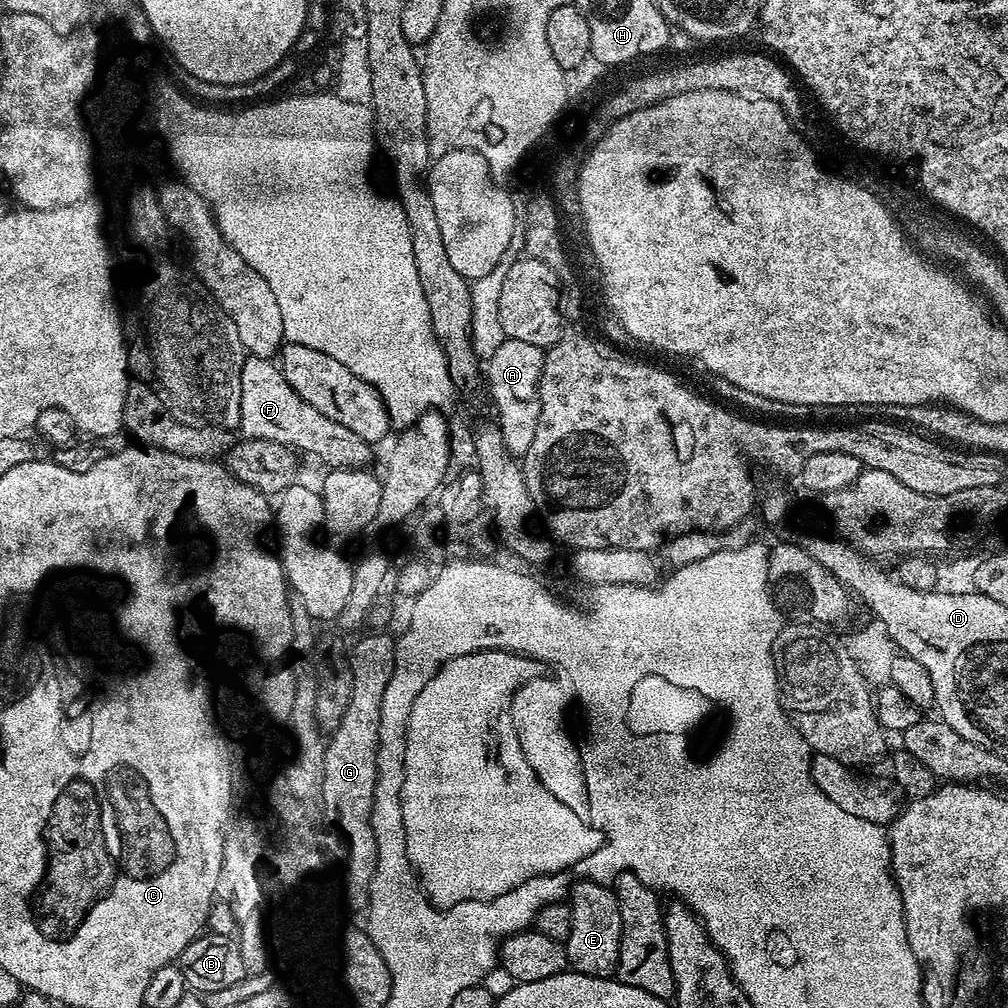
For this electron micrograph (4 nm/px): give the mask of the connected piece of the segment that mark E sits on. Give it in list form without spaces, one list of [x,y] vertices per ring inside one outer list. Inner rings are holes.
[[[585,878],[572,885],[566,903],[572,907],[570,934],[563,941],[568,968],[587,976],[611,977],[618,966],[622,942],[622,914],[615,891],[599,879]]]

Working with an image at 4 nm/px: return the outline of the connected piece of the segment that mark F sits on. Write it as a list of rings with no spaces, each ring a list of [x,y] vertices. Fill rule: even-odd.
[[[249,355],[242,366],[240,379],[240,427],[239,435],[246,440],[273,440],[279,444],[286,444],[301,453],[313,452],[322,463],[334,468],[368,468],[371,465],[373,445],[366,442],[359,434],[353,434],[348,427],[334,422],[334,418],[326,418],[326,414],[318,414],[310,402],[303,400],[299,394],[286,382],[279,367],[267,356]]]

